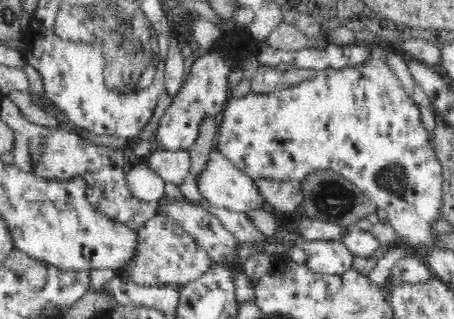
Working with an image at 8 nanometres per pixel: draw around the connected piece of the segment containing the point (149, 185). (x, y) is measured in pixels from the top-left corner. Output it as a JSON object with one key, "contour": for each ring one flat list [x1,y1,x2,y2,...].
{"contour":[[131,164,126,181,134,197,144,202,154,202,165,194,165,181,145,164]]}

